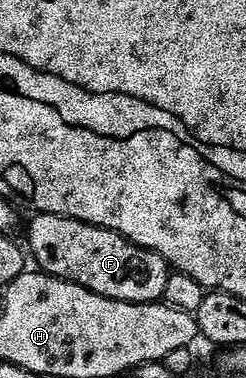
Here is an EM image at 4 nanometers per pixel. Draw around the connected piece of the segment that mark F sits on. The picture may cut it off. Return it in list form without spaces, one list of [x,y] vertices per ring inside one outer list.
[[[41,213],[35,217],[28,226],[26,246],[31,261],[35,265],[37,262],[43,273],[119,302],[159,303],[163,299],[170,267],[153,250],[135,246],[129,238],[123,238],[113,230],[91,226],[73,218]]]

